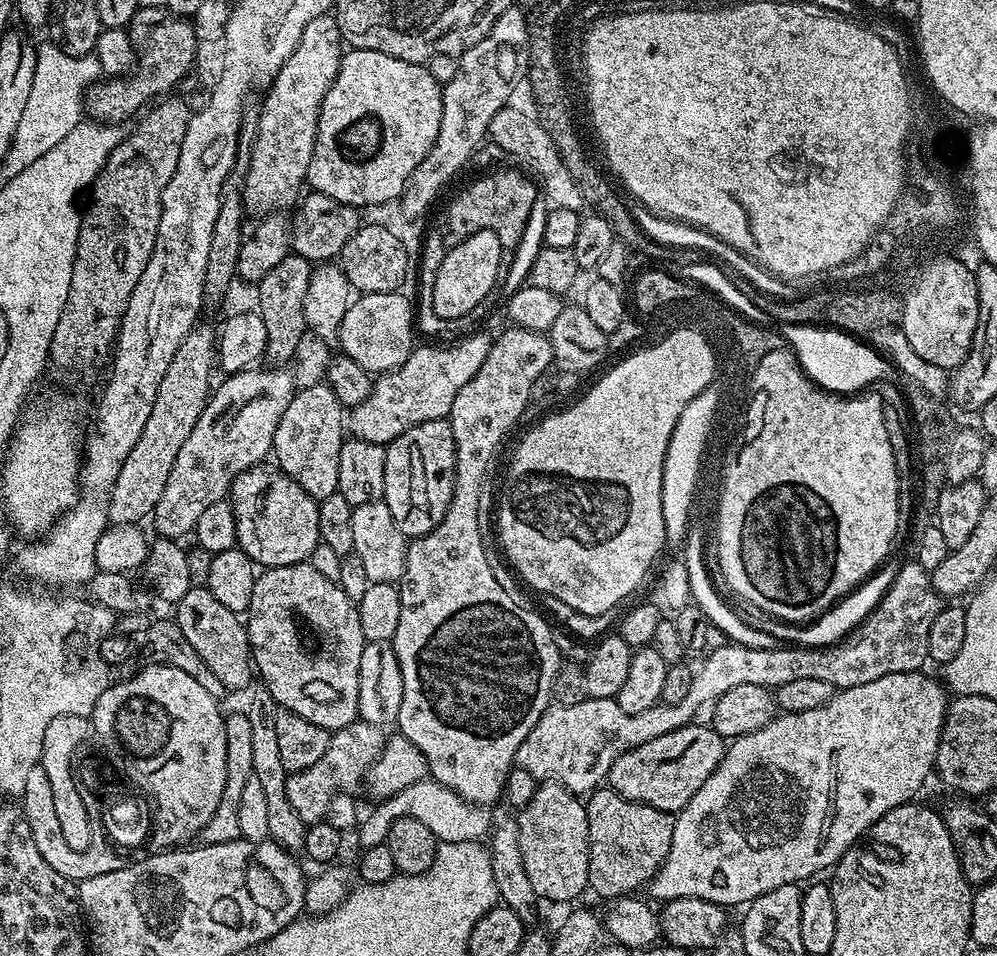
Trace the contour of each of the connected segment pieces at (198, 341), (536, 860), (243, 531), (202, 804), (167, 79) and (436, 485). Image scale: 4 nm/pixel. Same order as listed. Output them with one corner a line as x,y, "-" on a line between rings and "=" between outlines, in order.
205,322
197,323
195,328
182,338
182,346
170,361
166,375
162,377
162,386
158,386
158,398
154,398
154,410
150,410
150,418
134,450
122,462
122,470
118,470
118,478
112,487
108,503
108,518
115,524
139,525
147,521
158,506
158,498
162,498
162,490
166,490
166,482
170,478
170,470
174,470
174,458
178,458
178,450
190,438
190,430
194,430
194,422
202,414
208,404
208,397
214,388
212,366
217,363
217,329
212,329
=
555,782
541,783
534,798
530,798
530,802
519,809
515,822
522,863
541,901
572,900
582,895
584,888
586,892
590,871
588,810
585,801
577,793
=
268,466
251,468
232,480
236,543
261,569
305,563
320,544
318,502
279,468
264,467
=
145,663
143,667
129,680
120,680
117,684
115,681
105,688
104,699
97,708
97,729
104,734
101,744
115,757
115,764
127,769
130,776
136,776
155,795
159,809
155,843
157,852
167,852
187,845
191,836
199,837
214,810
218,810
218,802
222,802
228,773
225,713
216,705
219,704
217,697
206,694
205,688
194,682
190,674
165,664
=
167,7
139,8
127,27
136,48
135,69
128,75
96,80
84,94
83,107
87,115
101,124
120,124
132,115
135,117
153,98
171,93
168,91
191,70
196,60
196,32
192,23
191,19
168,11
=
448,420
422,422
385,447
386,490
383,502
390,506
398,530
406,538
430,534
442,522
454,494
456,447
454,430

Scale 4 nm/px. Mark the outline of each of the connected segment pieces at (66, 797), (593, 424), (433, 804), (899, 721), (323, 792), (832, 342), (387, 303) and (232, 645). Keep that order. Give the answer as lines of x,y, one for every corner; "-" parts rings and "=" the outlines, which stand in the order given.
62,715
54,718
46,728
43,739
43,752
40,755
39,764
42,765
52,788
52,800
54,800
54,812
57,818
58,832
67,846
72,850
84,852
90,844
91,824
87,816
82,796
75,786
72,776
72,758
78,743
83,739
87,731
87,723
82,715
=
680,332
680,336
672,336
672,340
660,344
660,348
651,348
650,351
644,352
644,356
632,358
628,354
623,360
621,364
614,365
588,393
585,391
575,402
545,415
541,424
534,425
521,438
520,445
508,464
508,473
505,474
504,485
500,488
500,505
496,508
496,532
500,535
500,544
504,547
509,562
516,567
517,574
534,591
544,596
562,598
566,606
581,612
585,618
611,613
611,608
619,600
626,599
643,582
648,567
656,560
656,555
666,548
662,522
662,474
666,450
670,446
670,434
674,434
674,426
682,410
686,410
688,403
699,392
706,390
717,373
717,362
710,355
710,349
704,348
704,340
700,340
700,336
695,336
693,332
=
431,778
414,782
414,786
406,786
406,790
398,790
398,794
381,800
372,807
376,808
366,812
358,824
361,849
385,843
390,834
390,826
394,826
394,822
398,822
398,818
403,816
418,818
418,822
423,822
430,829
430,834
434,834
437,841
442,844
479,841
489,835
494,824
494,816
488,813
491,811
487,807
465,802
454,790
442,786
=
917,670
915,672
903,672
902,674
886,674
882,678
874,678
874,682
862,682
862,686
850,686
849,688
842,688
837,691
835,696
830,698
830,702
826,702
826,706
818,706
818,710
802,710
801,712
786,712
778,714
773,718
769,724
762,726
762,730
754,730
754,734
746,734
740,736
737,740
731,741
727,745
722,762
718,766
718,770
714,770
714,774
710,774
710,778
706,778
706,782
702,782
698,794
694,794
694,798
690,798
690,802
686,802
686,806
675,813
674,816
674,838
670,842
670,854
666,854
664,864
654,873
651,880
646,885
646,892
649,892
654,899
659,902
667,902
670,900
677,900
683,896
697,896
703,900
709,900
721,906
729,906
728,904
740,904
739,906
747,906
754,898
758,898
762,894
766,894
770,890
778,890
778,886
786,886
787,884
800,884
801,882
811,881
819,874
823,868
831,869
836,861
840,860
846,854
846,850
851,848
853,844
857,843
867,833
869,828
874,826
874,822
878,822
878,818
882,818
892,808
897,808
903,804
909,803
913,799
912,796
924,783
928,780
928,775
933,775
936,766
936,755
938,754
938,742
942,734
943,718
946,714
950,703
949,693
946,691
945,685
939,679
936,680
932,676
927,676
927,671
=
359,718
350,726
332,733
326,754
322,754
322,758
318,758
314,766
291,773
287,777
286,798
289,799
290,806
297,811
298,818
305,825
321,823
332,797
355,793
355,788
365,783
370,766
384,748
385,739
385,729
=
789,324
783,329
782,335
787,347
795,352
800,359
813,384
827,388
837,394
856,394
867,389
875,380
883,378
890,372
890,365
875,348
861,342
855,335
833,330
828,326
805,326
803,324
=
403,291
366,292
357,295
348,305
339,331
339,351
348,356
362,370
370,374
393,372
412,352
414,332
414,304
403,296
=
194,586
174,605
174,619
178,630
186,634
186,642
194,646
198,658
210,666
210,671
222,682
225,690
244,688
254,680
252,647
248,641
248,630
245,621
237,612
222,606
207,586

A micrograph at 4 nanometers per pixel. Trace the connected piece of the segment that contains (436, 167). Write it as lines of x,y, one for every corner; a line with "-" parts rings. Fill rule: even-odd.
519,6
507,8
490,34
458,57
458,74
442,85
442,120
438,138
404,187
399,206
408,220
428,212
436,195
470,164
488,136
491,119
508,106
514,86
528,75
530,20

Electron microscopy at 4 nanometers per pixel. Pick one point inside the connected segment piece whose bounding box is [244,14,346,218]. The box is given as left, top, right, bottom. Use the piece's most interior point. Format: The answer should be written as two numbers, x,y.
281,151

